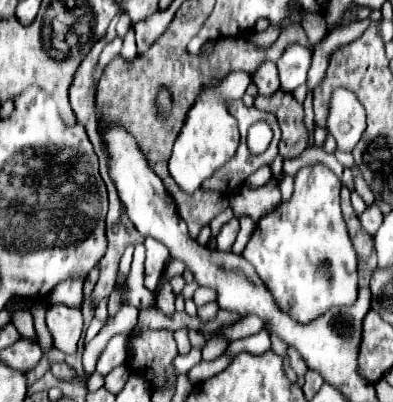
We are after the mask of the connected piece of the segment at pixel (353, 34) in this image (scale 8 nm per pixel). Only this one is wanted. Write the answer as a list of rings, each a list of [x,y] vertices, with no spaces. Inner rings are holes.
[[[368,18],[364,20],[358,20],[358,22],[352,22],[348,26],[342,26],[342,28],[336,28],[332,30],[318,46],[314,46],[314,54],[312,54],[312,66],[310,66],[310,72],[308,72],[308,80],[306,80],[306,88],[308,92],[314,92],[316,86],[320,84],[320,80],[324,78],[324,72],[328,68],[328,62],[330,62],[330,56],[344,44],[356,40],[362,36],[362,32],[368,28],[370,20]]]

